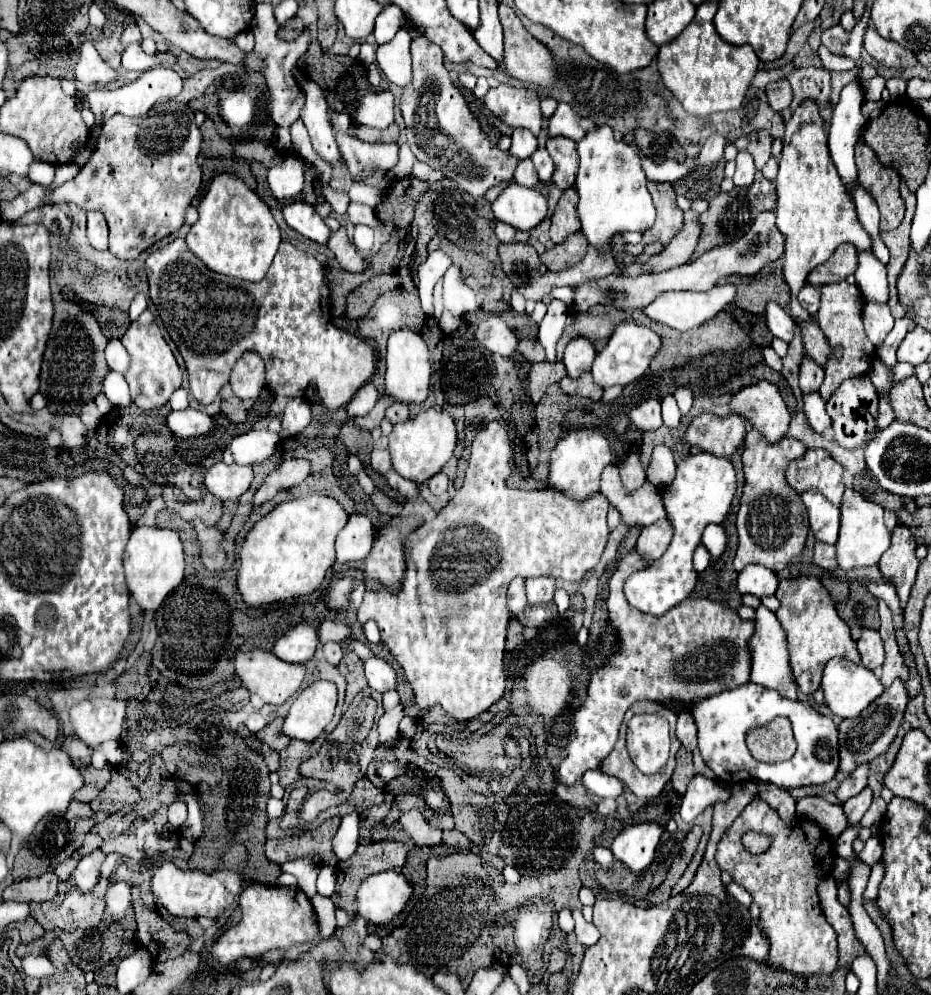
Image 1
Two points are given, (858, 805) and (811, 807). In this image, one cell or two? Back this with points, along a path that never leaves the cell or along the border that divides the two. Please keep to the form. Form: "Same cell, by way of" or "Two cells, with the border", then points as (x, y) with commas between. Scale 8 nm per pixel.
Two cells, with the border (841, 804), (843, 810), (845, 811), (845, 814), (847, 815), (849, 827)

